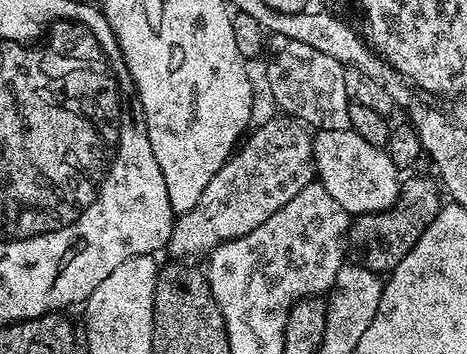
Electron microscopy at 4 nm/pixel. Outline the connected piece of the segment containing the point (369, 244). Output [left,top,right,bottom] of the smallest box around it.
[346,177,442,276]

